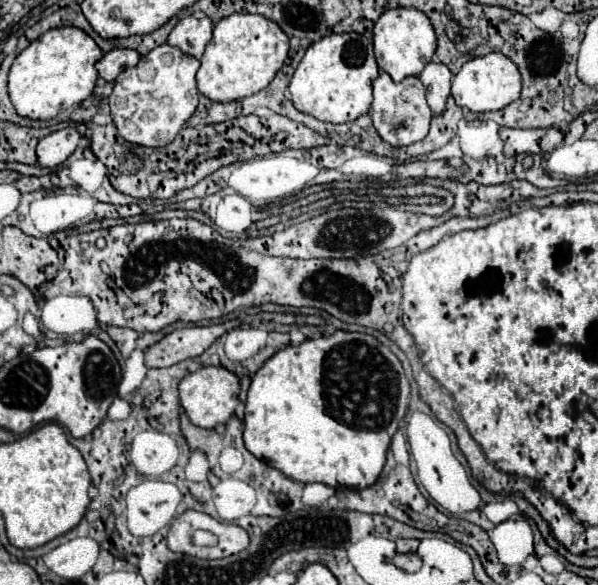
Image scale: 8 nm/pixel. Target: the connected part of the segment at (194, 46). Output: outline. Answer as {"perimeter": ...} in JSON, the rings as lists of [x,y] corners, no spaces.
{"perimeter":[[[186,16],[178,20],[178,24],[172,28],[168,36],[168,44],[180,48],[182,52],[200,58],[204,54],[206,44],[212,40],[212,20],[208,16],[196,18],[196,16]]]}

